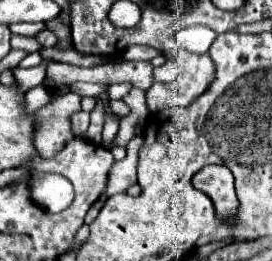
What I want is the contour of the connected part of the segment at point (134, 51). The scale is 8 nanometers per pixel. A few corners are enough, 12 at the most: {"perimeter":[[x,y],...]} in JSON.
{"perimeter":[[133,45],[123,53],[131,61],[151,61],[159,51]]}

